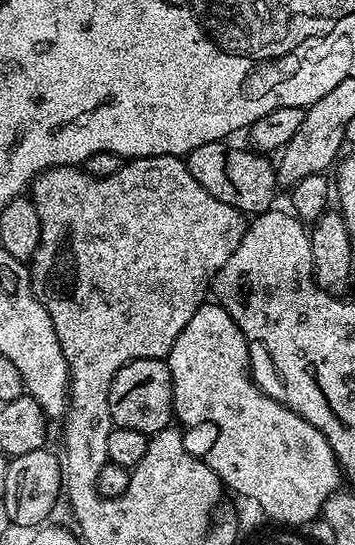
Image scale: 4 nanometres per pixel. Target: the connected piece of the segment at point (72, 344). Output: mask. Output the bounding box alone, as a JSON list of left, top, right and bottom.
[28,155,246,493]

